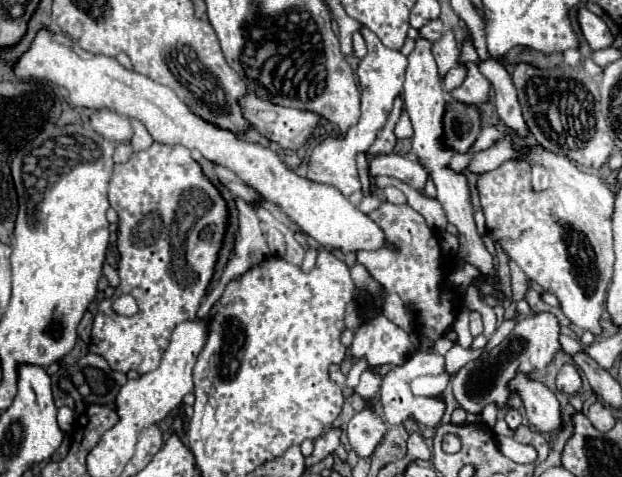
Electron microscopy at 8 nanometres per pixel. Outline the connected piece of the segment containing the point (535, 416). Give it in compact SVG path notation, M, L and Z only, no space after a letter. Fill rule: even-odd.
M518 372L508 382L508 390L520 396L528 420L538 432L552 432L560 428L560 404L552 390L546 388L542 382Z

